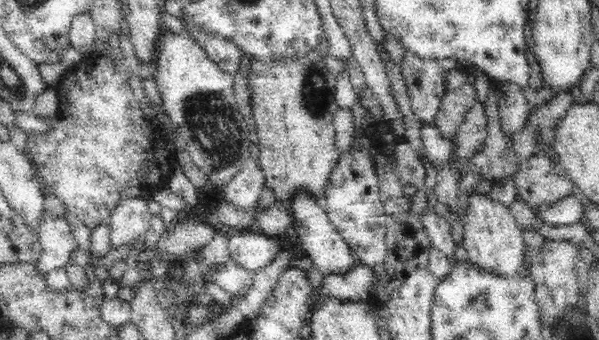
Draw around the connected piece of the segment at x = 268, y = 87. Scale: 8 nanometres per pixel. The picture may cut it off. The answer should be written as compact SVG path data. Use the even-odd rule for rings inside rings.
M317 50L302 60L285 60L275 65L251 60L250 67L248 90L253 119L257 124L258 165L267 187L288 213L297 192L307 192L322 204L333 167L341 159L333 124L340 109L336 99L336 74L327 69Z

